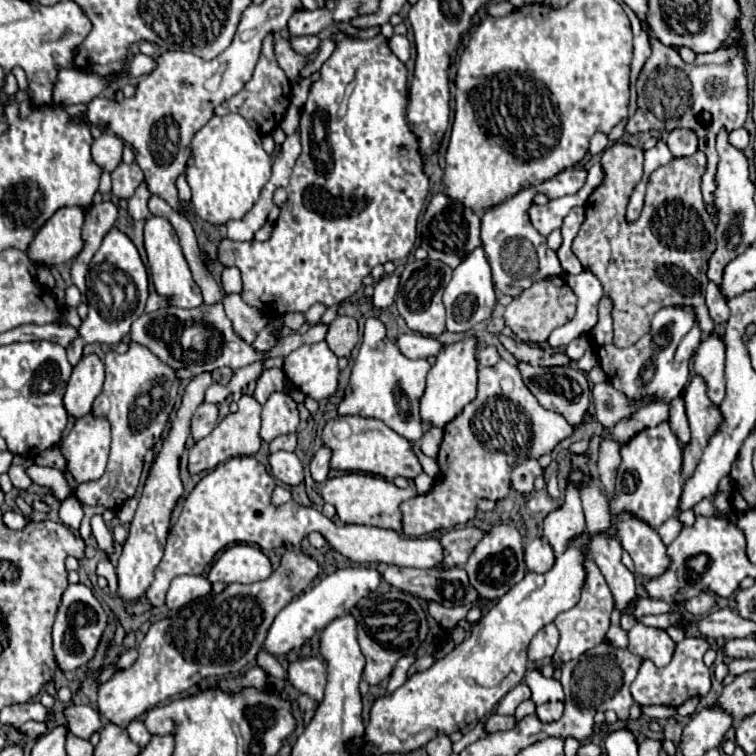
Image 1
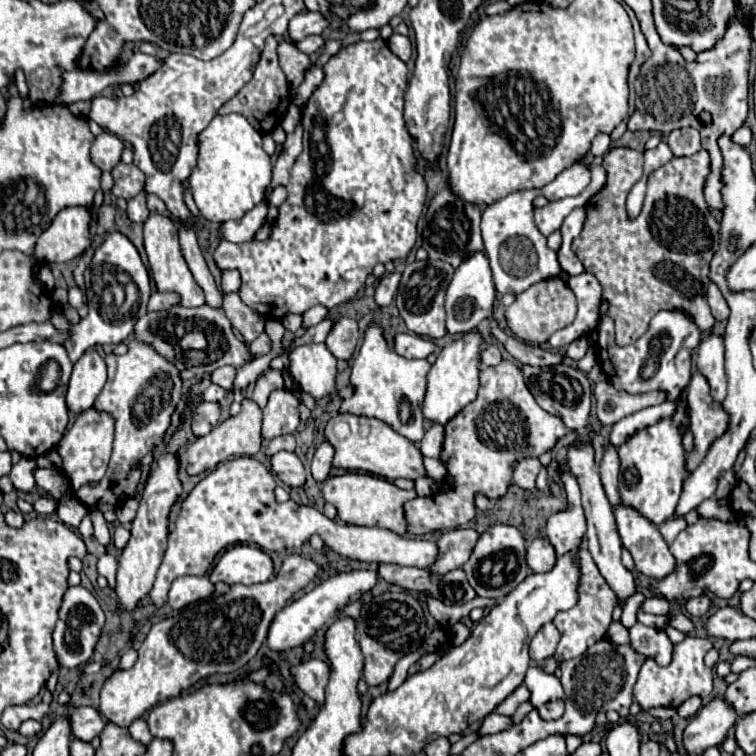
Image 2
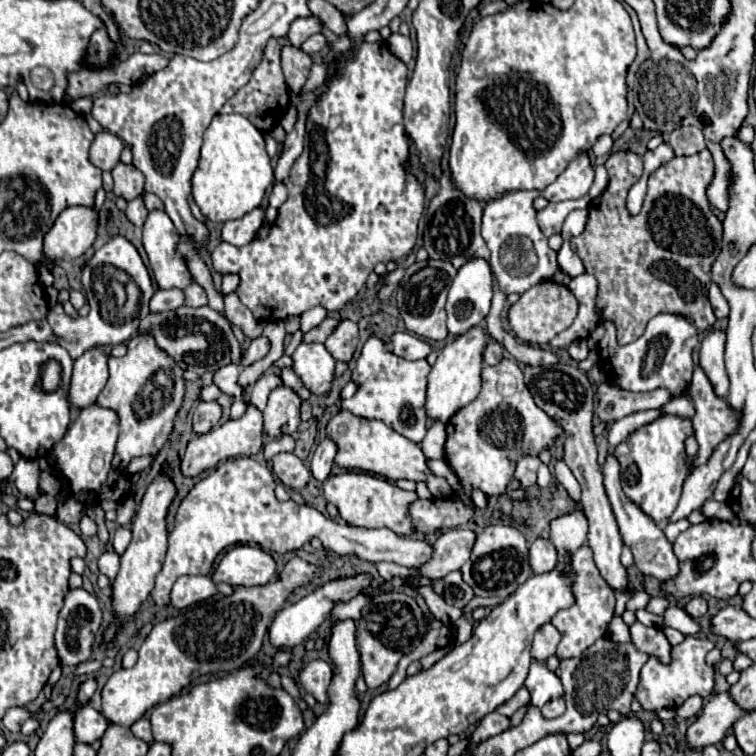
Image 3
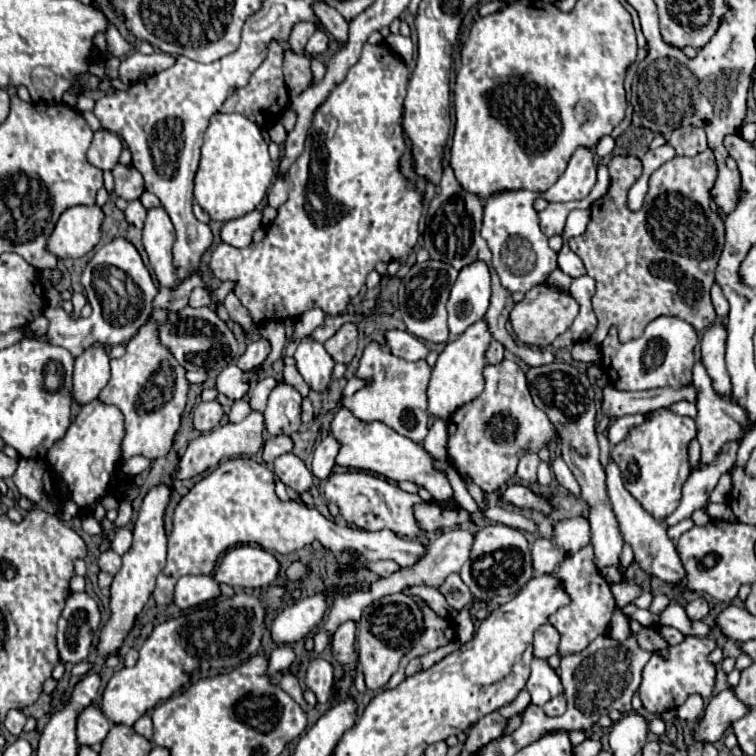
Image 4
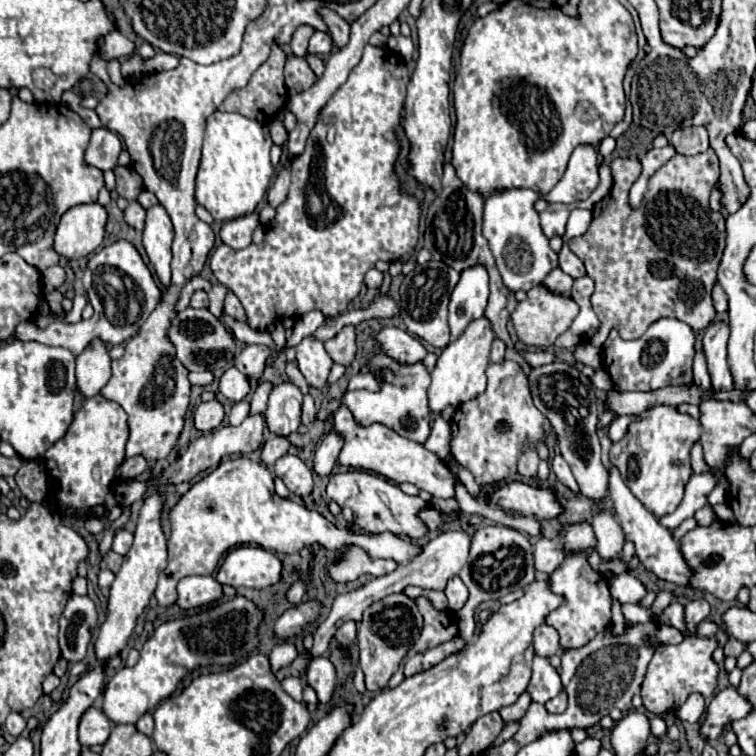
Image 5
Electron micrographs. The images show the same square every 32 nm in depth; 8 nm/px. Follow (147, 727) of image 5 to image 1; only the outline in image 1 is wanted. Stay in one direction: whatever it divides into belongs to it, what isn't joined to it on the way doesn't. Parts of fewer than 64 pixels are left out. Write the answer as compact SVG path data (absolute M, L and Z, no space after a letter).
M134 720L126 730L128 730L128 734L130 734L132 742L140 744L142 748L144 748L144 746L150 742L150 738L152 738L152 734L146 730L146 726L144 726L144 722L142 722L142 720Z

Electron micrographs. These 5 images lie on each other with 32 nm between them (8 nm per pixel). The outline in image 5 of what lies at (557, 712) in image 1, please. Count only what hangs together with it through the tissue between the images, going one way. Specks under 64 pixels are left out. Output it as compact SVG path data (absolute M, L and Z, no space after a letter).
M562 690L556 698L552 698L552 700L548 700L546 702L546 708L548 708L548 712L564 712L564 708L568 706L568 694Z

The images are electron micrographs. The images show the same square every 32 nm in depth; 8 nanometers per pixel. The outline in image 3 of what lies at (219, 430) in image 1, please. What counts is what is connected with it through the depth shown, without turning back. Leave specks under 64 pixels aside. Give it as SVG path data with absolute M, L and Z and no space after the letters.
M248 404L248 410L240 420L228 420L226 424L216 426L208 434L202 434L192 442L188 442L186 456L180 464L180 470L182 476L198 476L204 470L216 468L220 460L234 458L234 456L254 456L260 448L262 448L262 412L252 404Z

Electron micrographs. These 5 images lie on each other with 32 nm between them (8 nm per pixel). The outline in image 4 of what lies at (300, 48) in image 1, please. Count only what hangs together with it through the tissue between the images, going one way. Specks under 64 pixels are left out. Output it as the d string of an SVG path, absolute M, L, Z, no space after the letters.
M316 30L316 32L312 34L312 38L308 40L308 44L306 44L306 54L310 54L310 56L322 54L322 52L328 50L328 46L330 46L330 40L328 40L326 32Z

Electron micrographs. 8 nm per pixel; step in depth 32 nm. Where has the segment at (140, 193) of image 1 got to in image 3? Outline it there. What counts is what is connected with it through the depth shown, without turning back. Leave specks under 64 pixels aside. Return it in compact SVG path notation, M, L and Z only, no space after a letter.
M138 196L138 198L134 198L134 200L130 200L130 202L128 202L128 208L126 208L126 216L128 216L128 220L130 220L134 226L142 228L144 220L146 220L146 216L148 216L148 210L144 208L142 196Z

